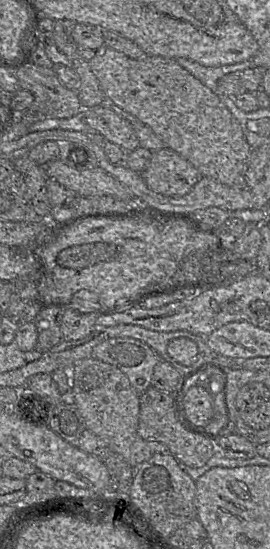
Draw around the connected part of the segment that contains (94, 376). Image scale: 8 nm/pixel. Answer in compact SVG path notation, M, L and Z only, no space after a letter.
M88 357L72 365L69 373L74 406L83 418L85 428L105 442L108 452L120 456L133 468L156 453L168 453L161 442L146 441L138 435L140 395L123 372L113 365Z

